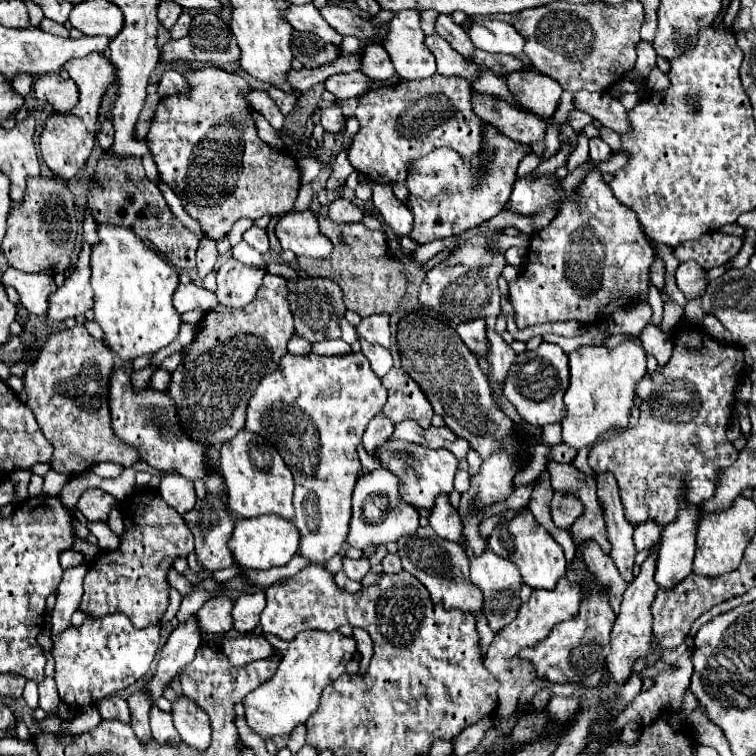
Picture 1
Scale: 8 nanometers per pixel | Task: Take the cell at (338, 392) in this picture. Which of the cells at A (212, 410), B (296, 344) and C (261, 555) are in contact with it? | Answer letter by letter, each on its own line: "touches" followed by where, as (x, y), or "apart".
A: touches (257, 385)
B: touches (297, 354)
C: touches (299, 534)

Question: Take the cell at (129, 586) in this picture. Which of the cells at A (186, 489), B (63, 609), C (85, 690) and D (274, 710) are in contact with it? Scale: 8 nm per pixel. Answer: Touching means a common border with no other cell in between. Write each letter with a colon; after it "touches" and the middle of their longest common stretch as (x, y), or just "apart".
A: touches (168, 504)
B: touches (82, 586)
C: touches (127, 618)
D: apart

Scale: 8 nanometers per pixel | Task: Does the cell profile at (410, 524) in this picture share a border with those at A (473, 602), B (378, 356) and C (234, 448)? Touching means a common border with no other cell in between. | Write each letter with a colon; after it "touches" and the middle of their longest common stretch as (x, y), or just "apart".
A: touches (407, 535)
B: apart
C: apart

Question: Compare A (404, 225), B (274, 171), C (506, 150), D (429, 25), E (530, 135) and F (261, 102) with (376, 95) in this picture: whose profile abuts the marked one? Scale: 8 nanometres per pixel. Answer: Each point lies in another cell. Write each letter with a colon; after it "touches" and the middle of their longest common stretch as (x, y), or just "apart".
A: touches (375, 181)
B: apart
C: touches (479, 152)
D: apart
E: touches (475, 112)
F: apart

